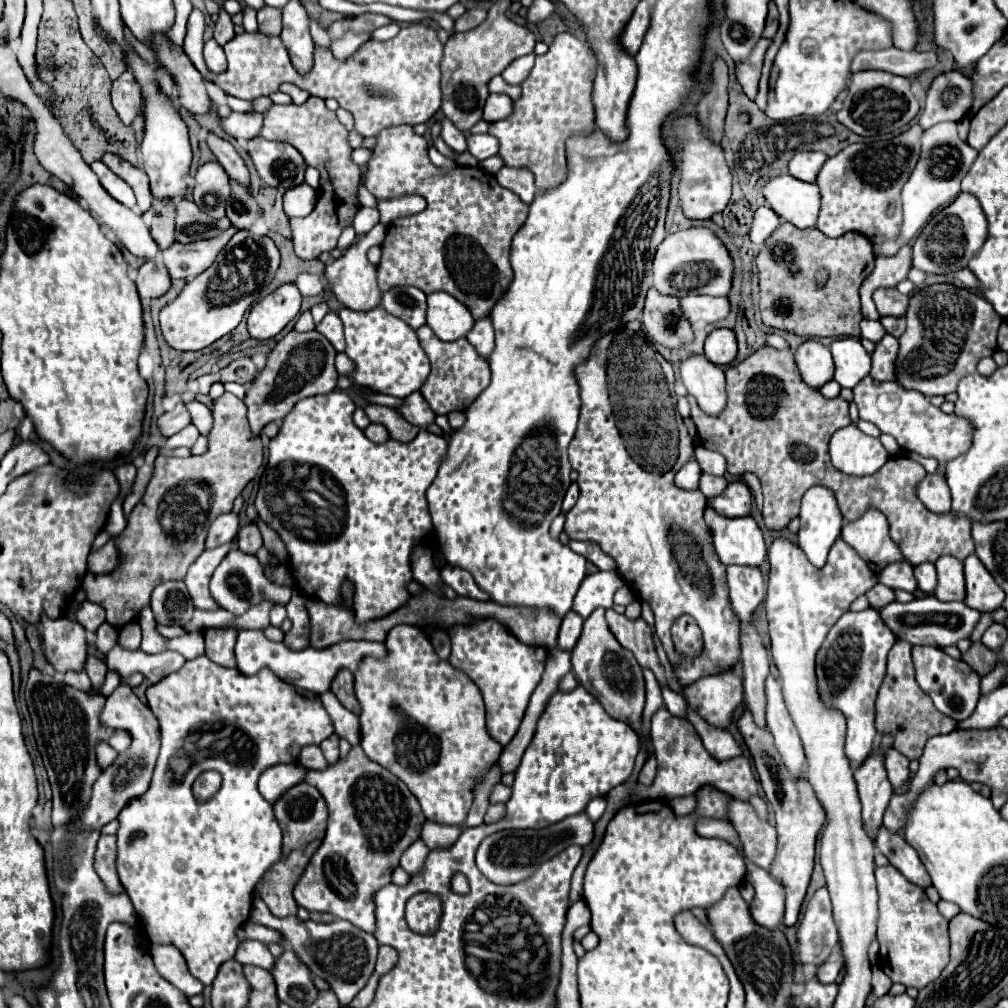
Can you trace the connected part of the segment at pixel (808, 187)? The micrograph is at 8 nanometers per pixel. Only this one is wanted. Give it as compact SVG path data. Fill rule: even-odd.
M785 174L771 180L763 188L763 194L767 198L767 206L787 222L795 224L797 228L815 226L821 210L821 192L817 184L801 182Z

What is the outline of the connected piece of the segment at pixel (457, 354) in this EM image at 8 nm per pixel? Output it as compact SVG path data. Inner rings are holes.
M427 324L417 330L417 336L425 354L431 360L431 374L427 382L421 386L423 398L429 402L435 414L449 414L453 410L465 412L469 404L489 386L487 360L481 358L465 338L459 338L455 342L443 342L433 334L433 330Z

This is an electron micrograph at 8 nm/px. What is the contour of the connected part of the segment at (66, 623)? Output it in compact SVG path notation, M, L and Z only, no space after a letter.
M43 616L41 626L45 656L55 666L55 670L83 670L87 660L87 636L81 624L67 616L57 620Z

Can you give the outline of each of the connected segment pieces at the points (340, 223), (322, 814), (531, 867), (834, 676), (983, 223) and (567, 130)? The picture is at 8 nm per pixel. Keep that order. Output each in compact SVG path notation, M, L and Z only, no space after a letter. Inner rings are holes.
M309 96L309 100L301 106L274 104L269 112L265 112L265 124L263 124L261 136L267 140L279 140L279 142L287 142L295 146L305 158L305 162L317 168L321 174L321 180L319 180L321 192L319 192L319 200L313 212L305 218L289 218L295 254L301 260L313 260L321 252L333 250L337 244L337 238L347 226L351 226L357 210L361 208L359 198L357 198L357 188L361 186L361 166L357 166L351 160L353 148L349 146L349 140L347 140L349 132L337 120L337 114L327 110L325 100L317 96ZM325 204L327 204L327 210L325 210Z
M299 782L291 790L287 790L275 804L275 818L283 830L283 858L279 864L271 866L269 872L265 872L263 880L259 882L259 892L263 902L269 906L273 916L277 918L287 918L297 914L297 902L293 900L293 886L297 882L297 876L303 872L305 864L313 856L313 852L321 846L323 836L325 836L325 826L327 826L327 806L323 796L319 794L317 788L309 786L307 782Z
M583 814L569 816L541 830L503 830L487 836L477 848L477 868L495 884L515 884L529 878L539 864L559 854L563 848L577 844L587 846L593 838L593 822Z
M867 608L863 612L845 612L837 620L837 624L829 630L829 636L825 638L821 650L817 652L819 692L825 704L839 708L847 718L845 754L849 762L861 764L875 744L877 738L877 730L873 724L875 700L885 676L887 654L895 644L895 640L897 638L883 624L881 616L873 608Z
M959 194L957 200L935 214L913 242L913 266L925 274L955 274L967 268L969 260L983 248L987 236L987 218L971 194Z
M569 32L555 36L543 56L535 58L529 78L521 84L521 98L515 102L513 114L493 122L489 134L499 138L499 154L507 166L527 166L535 174L537 190L549 190L565 178L565 140L581 130L595 126L591 90L595 78L595 56L587 42L577 40Z

